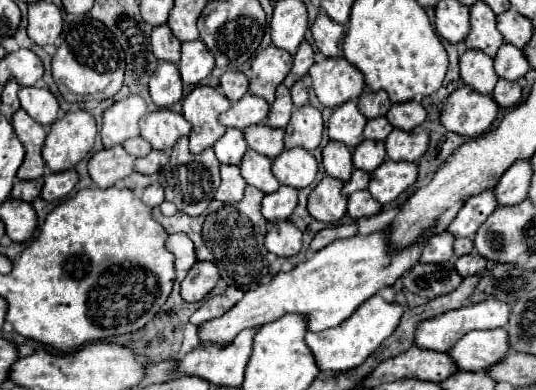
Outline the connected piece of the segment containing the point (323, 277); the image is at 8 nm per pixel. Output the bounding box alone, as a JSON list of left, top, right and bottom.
[197,231,431,345]

